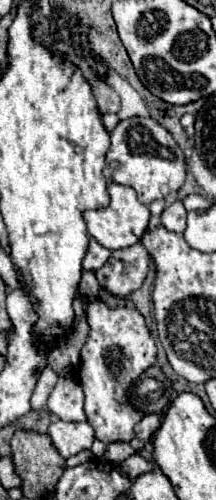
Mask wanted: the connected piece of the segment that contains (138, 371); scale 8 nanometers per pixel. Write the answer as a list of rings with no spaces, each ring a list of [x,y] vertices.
[[[87,300],[85,310],[91,332],[81,350],[77,376],[85,390],[87,422],[93,426],[95,438],[105,444],[131,442],[135,438],[135,426],[145,418],[145,414],[131,404],[131,388],[139,376],[155,364],[157,344],[137,308],[109,308],[101,300]]]

